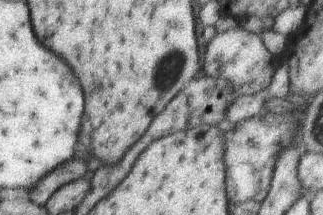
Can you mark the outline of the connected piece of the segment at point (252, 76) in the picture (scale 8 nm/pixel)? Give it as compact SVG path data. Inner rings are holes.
M242 24L227 31L216 33L208 42L204 53L203 71L208 77L225 78L234 86L235 94L252 95L271 83L274 67L272 55L258 34L244 30Z

